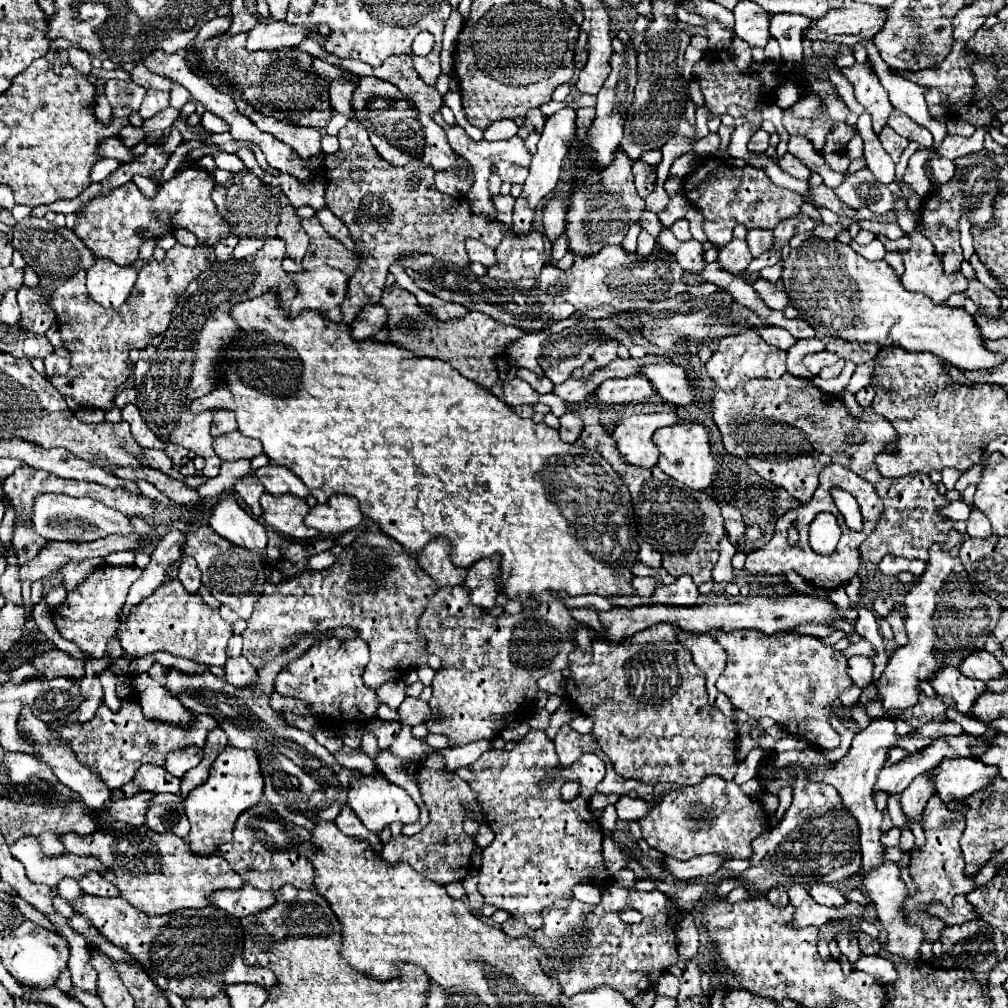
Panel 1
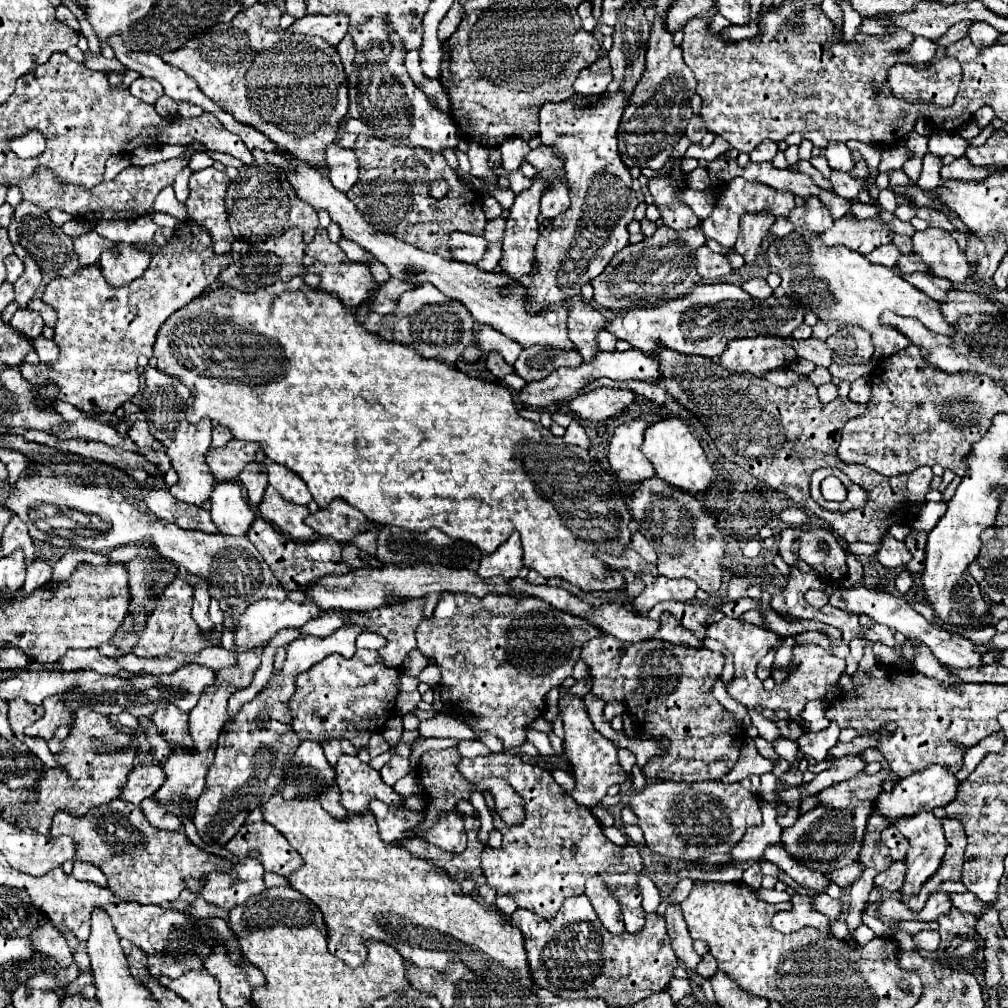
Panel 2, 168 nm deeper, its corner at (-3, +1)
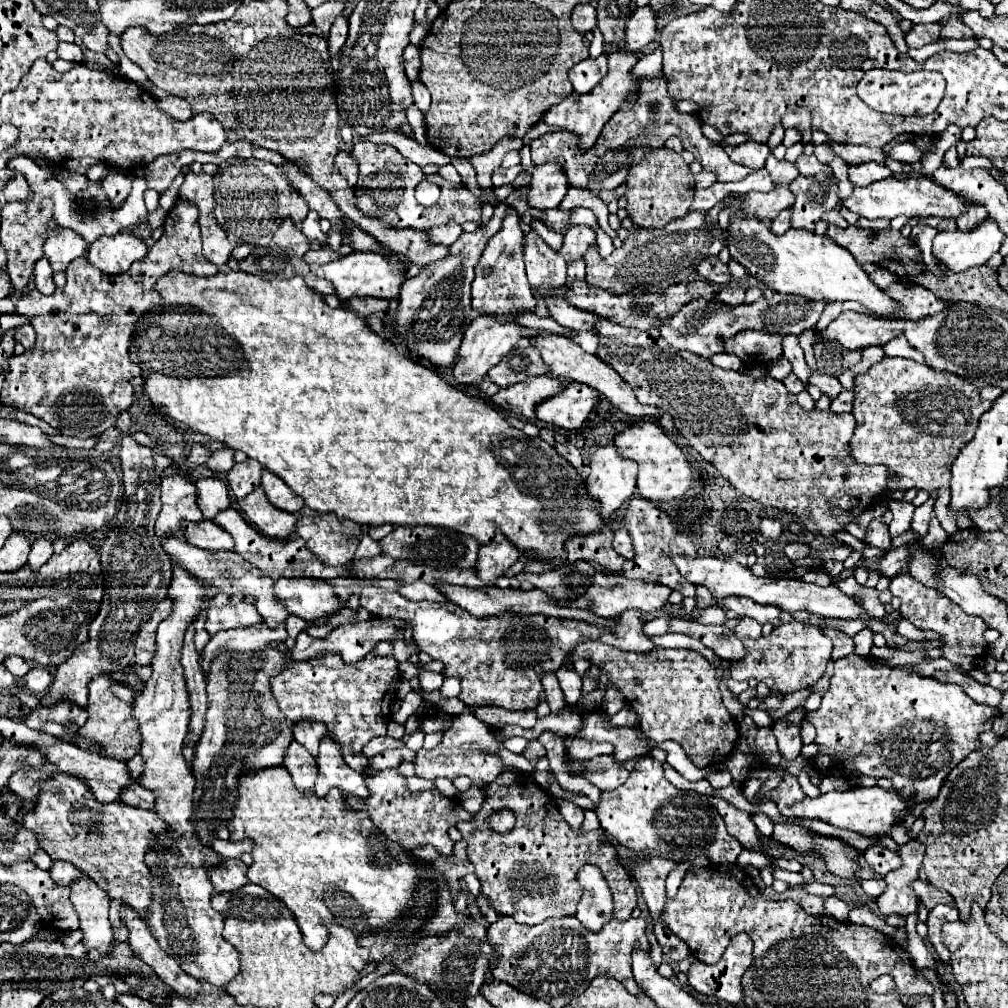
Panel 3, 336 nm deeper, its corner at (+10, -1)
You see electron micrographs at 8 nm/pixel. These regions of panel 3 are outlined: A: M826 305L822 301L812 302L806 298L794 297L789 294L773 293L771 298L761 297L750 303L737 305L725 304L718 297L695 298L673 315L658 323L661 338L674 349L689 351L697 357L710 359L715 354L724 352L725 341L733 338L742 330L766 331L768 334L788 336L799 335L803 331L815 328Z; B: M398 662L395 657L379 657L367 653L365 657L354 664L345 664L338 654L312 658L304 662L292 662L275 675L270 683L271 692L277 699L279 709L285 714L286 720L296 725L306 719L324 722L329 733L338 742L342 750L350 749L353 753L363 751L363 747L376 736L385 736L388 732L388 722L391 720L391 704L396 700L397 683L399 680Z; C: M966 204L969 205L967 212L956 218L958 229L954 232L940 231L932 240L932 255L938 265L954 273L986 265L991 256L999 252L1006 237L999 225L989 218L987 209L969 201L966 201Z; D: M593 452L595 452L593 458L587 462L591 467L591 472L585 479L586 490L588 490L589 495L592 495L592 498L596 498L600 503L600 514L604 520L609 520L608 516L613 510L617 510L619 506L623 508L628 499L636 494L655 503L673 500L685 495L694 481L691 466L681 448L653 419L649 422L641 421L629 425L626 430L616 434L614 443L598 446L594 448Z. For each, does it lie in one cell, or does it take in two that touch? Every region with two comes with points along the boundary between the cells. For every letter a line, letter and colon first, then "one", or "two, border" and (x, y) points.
A: one
B: one
C: two, border (988, 219), (985, 219), (968, 231), (958, 230)
D: two, border (614, 443), (625, 457), (629, 457), (637, 464), (635, 479), (637, 493)

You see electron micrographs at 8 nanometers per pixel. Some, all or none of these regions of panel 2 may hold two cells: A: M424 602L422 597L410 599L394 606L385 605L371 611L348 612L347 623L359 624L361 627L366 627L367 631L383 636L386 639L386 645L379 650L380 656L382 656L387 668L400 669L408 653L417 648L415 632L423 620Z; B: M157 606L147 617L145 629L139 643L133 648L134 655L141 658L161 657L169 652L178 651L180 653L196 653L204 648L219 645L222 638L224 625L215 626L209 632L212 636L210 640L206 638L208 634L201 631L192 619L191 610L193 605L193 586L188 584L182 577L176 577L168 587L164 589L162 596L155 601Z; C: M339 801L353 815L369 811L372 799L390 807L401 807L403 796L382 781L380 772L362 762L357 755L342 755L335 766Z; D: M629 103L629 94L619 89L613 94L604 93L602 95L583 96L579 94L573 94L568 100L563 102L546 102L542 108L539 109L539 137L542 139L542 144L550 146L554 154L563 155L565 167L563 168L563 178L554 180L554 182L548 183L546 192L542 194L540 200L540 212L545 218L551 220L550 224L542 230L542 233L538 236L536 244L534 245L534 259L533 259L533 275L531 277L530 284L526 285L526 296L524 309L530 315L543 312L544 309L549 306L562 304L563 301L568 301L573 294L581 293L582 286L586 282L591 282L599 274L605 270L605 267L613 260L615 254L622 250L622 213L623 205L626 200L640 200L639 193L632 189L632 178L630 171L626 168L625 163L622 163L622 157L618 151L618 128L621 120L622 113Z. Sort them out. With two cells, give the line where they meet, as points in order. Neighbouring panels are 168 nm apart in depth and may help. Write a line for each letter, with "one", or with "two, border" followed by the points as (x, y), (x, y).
A: one
B: one
C: one
D: two, border (563, 177), (568, 189), (569, 203), (565, 210), (551, 221)

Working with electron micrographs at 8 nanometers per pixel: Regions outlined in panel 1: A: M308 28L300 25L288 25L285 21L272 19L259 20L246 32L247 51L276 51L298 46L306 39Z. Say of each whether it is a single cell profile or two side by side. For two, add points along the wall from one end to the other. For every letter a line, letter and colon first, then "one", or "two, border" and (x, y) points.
A: one

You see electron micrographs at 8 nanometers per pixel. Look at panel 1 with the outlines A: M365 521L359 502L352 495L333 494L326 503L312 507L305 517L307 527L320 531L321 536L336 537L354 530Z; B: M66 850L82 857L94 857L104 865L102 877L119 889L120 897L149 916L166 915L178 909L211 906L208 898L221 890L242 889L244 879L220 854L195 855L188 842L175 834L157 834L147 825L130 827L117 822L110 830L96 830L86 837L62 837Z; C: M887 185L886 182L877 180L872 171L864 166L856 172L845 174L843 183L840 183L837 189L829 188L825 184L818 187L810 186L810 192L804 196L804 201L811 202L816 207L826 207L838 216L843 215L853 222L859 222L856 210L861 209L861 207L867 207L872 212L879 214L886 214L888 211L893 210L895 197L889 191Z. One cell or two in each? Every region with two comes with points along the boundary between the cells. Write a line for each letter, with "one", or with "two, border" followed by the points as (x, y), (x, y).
A: one
B: one
C: two, border (834, 189), (835, 195), (841, 201), (856, 209)

